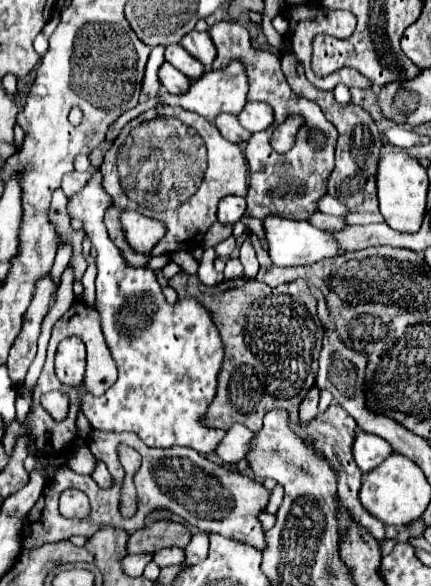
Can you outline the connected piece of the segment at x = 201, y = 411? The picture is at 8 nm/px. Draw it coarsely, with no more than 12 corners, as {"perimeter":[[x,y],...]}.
{"perimeter":[[98,171],[70,199],[98,249],[96,311],[118,367],[94,429],[210,455],[224,359],[196,297],[168,303],[102,223]]}

